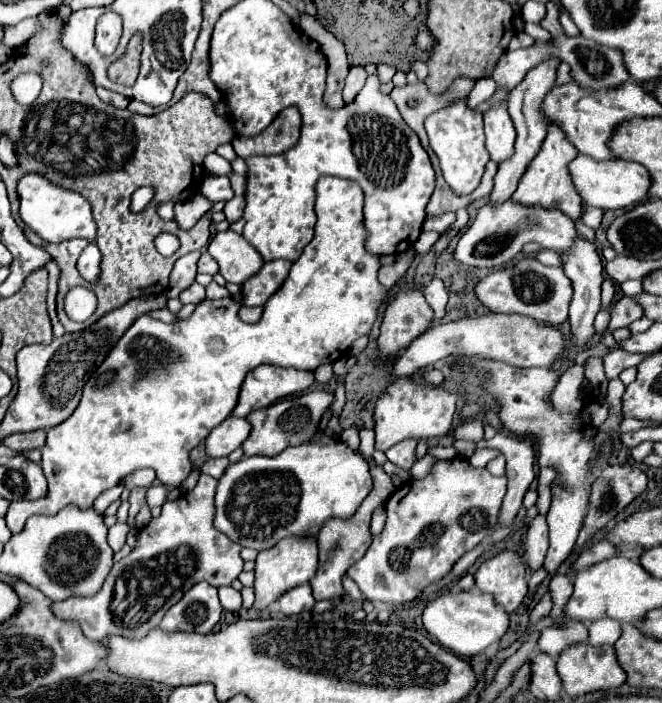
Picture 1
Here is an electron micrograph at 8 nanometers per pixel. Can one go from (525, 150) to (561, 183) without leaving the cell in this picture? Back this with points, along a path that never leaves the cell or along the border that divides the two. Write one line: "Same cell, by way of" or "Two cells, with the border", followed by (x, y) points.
Two cells, with the border (511, 199), (511, 196), (518, 188), (519, 180), (523, 178), (523, 174), (531, 165), (532, 159), (539, 153), (540, 147), (546, 138), (548, 125)

